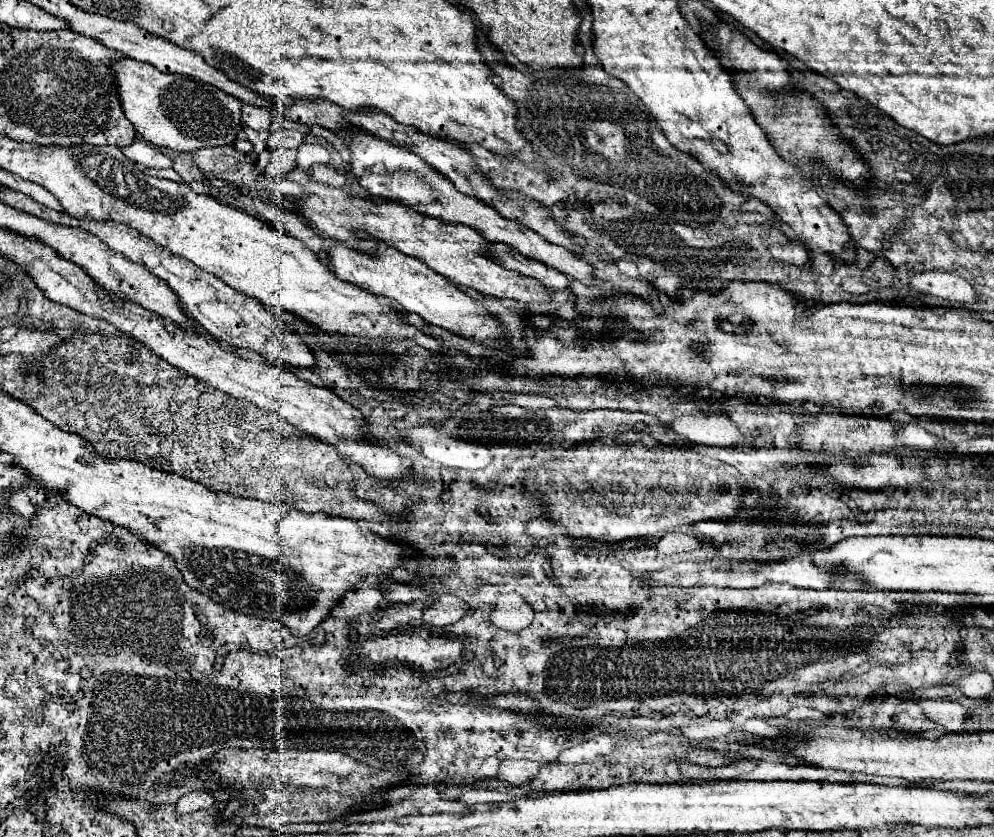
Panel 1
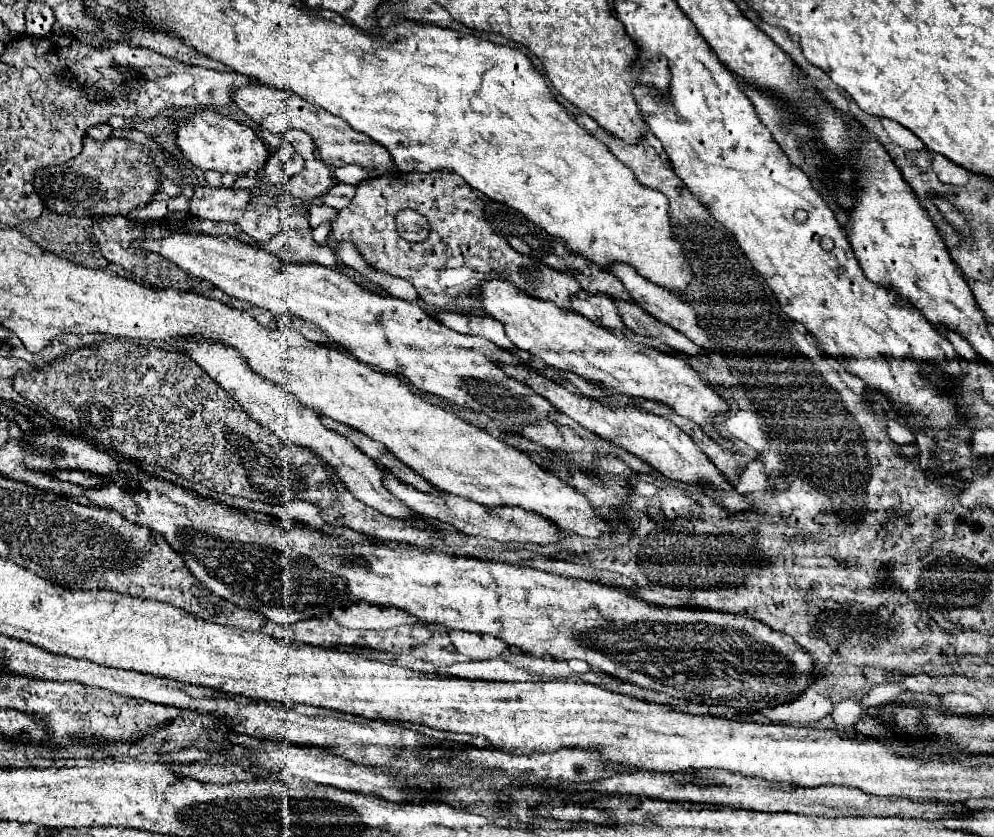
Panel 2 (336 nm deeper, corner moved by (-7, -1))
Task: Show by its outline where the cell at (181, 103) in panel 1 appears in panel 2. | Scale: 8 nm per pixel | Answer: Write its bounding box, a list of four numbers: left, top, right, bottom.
[176,110,270,176]

